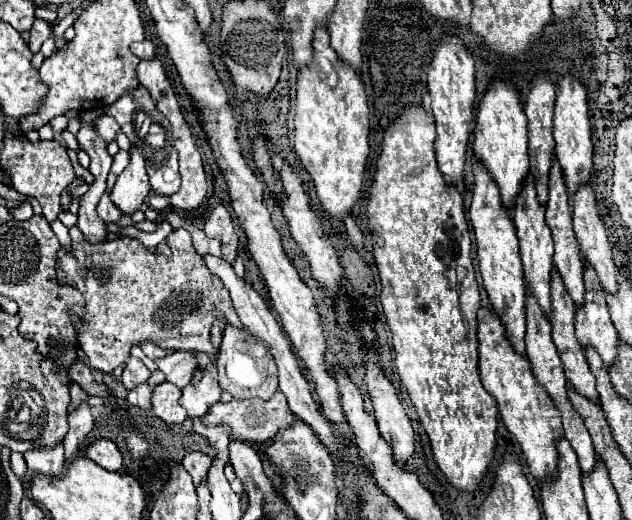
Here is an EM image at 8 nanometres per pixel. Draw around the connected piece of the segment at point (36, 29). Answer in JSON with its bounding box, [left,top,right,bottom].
[28,19,52,53]

